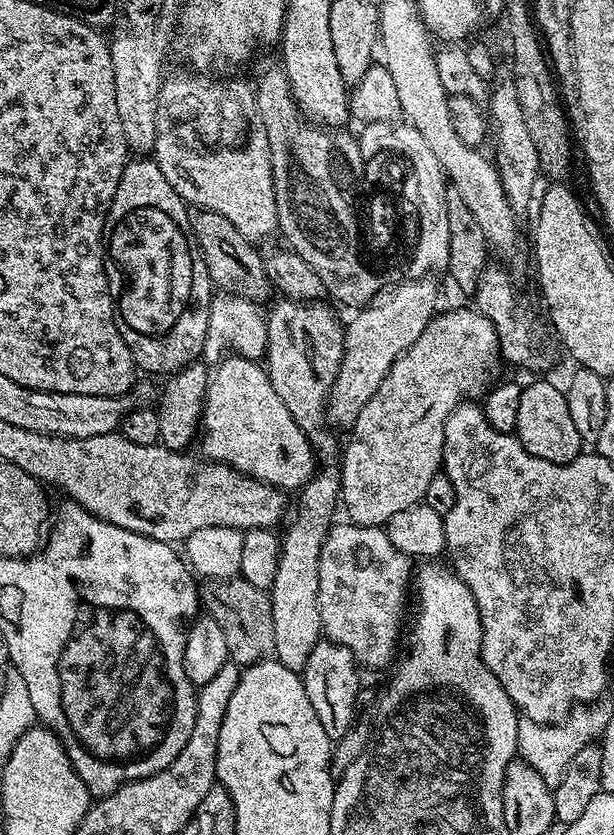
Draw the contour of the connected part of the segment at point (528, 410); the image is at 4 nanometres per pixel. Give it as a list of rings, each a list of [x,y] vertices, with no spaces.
[[[536,380],[533,384],[524,384],[520,389],[520,393],[522,394],[522,399],[518,402],[518,426],[515,430],[516,439],[522,442],[522,446],[528,451],[530,454],[534,454],[534,458],[542,458],[546,462],[554,462],[555,464],[569,464],[570,462],[574,462],[574,458],[578,458],[582,455],[582,441],[580,435],[578,434],[577,428],[574,427],[574,422],[570,419],[570,406],[566,406],[566,398],[564,397],[564,388],[561,385],[551,384],[548,380]]]

